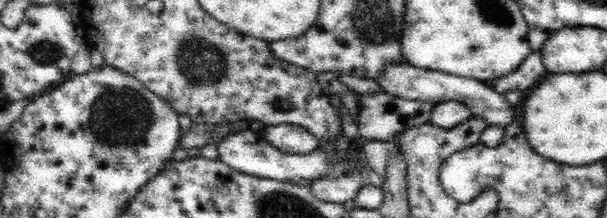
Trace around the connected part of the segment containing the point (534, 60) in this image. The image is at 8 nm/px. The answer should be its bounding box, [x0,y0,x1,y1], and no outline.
[493,53,547,96]

